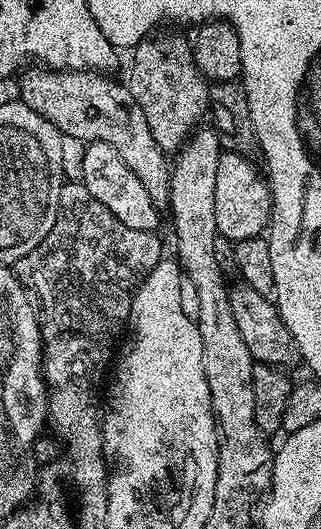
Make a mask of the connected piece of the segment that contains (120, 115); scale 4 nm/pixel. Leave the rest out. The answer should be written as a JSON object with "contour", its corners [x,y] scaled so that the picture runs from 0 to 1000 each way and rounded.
{"contour":[[[106,123],[90,130],[72,132],[62,142],[62,187],[125,221],[162,229],[187,253],[221,255],[224,259],[255,263],[259,270],[321,270],[349,274],[374,297],[386,297],[386,312],[436,335],[436,350],[474,372],[474,380],[505,395],[530,380],[530,318],[520,287],[486,274],[474,261],[474,244],[461,244],[461,229],[449,223],[449,212],[439,210],[436,198],[424,198],[424,183],[411,183],[402,163],[389,155],[364,157],[361,151],[343,149],[340,140],[315,134],[174,134],[140,123]]]}

